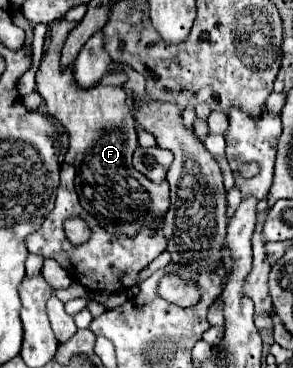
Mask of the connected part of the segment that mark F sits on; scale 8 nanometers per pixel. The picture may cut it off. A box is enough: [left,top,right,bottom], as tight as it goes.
[36,19,170,235]

